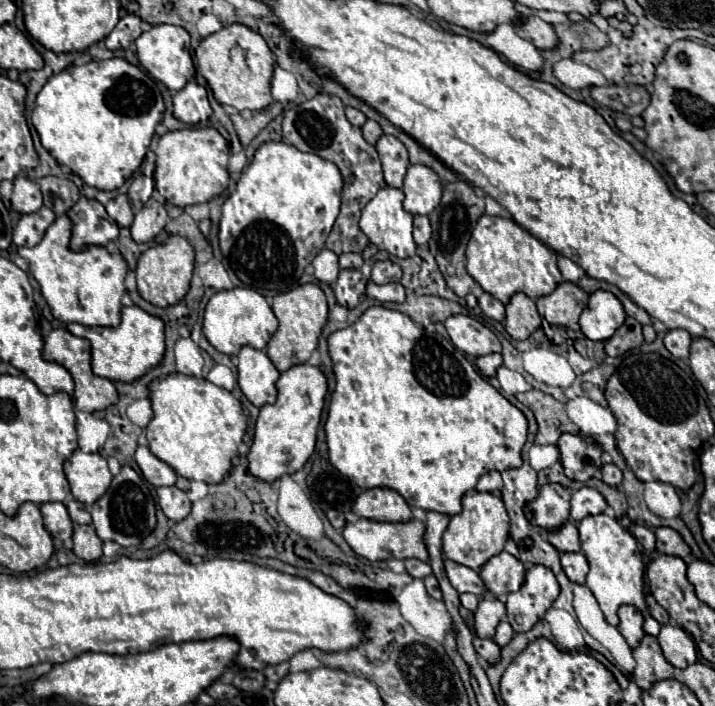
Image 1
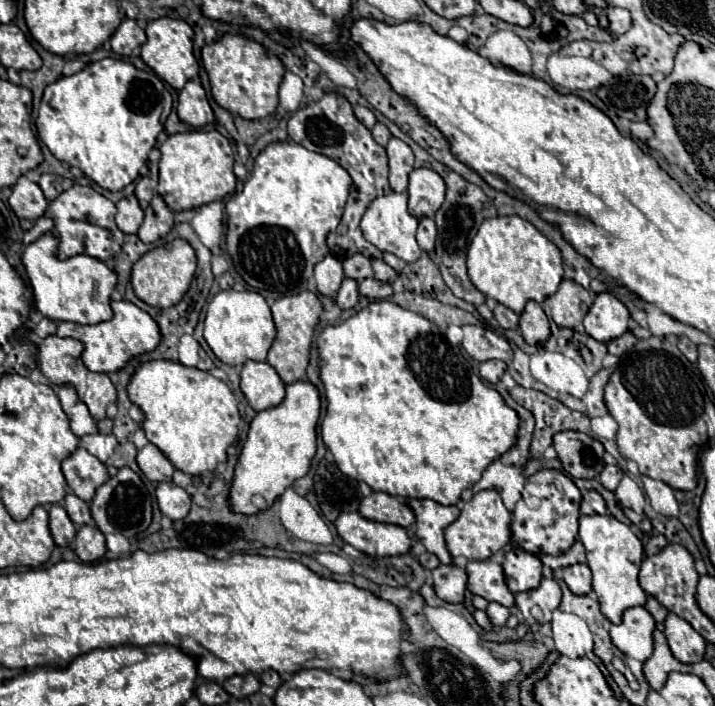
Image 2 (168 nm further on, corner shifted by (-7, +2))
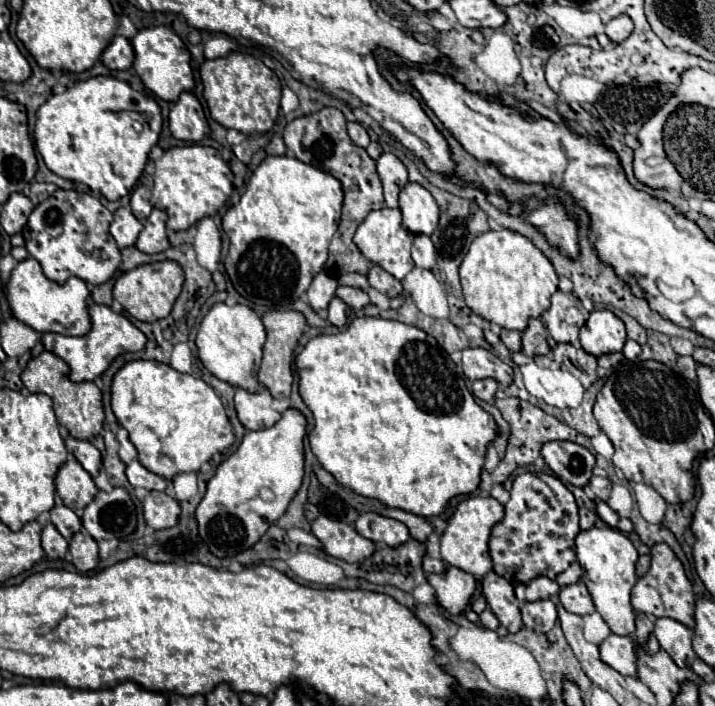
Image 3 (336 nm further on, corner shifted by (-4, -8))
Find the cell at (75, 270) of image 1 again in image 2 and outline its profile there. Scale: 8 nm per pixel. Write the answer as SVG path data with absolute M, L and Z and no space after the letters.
M45 233L23 253L23 265L27 279L33 287L33 299L37 311L53 321L73 321L81 325L103 323L113 317L111 293L117 287L117 273L103 261L87 255L75 255L69 259L59 259L59 237L55 233Z

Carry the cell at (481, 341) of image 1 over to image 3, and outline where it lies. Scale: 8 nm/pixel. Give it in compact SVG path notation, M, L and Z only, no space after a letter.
M464 349L462 351L462 369L464 375L472 381L476 379L494 379L500 387L508 387L512 383L514 371L510 365L500 361L494 353L486 349Z

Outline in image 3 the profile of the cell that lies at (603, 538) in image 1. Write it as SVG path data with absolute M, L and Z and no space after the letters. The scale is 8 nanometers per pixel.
M592 527L588 531L580 531L576 537L576 557L584 569L582 581L588 587L596 611L608 623L608 627L616 635L632 635L634 633L634 611L630 605L630 591L636 583L636 547L632 541L618 529L612 527Z

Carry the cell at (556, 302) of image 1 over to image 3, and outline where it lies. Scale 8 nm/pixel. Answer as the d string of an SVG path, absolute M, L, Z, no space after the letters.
M556 291L552 295L550 309L544 311L540 319L548 327L552 339L556 343L570 343L576 349L580 349L580 341L578 341L578 329L580 329L580 325L568 321L568 311L572 307L574 309L580 309L580 301L572 293Z

